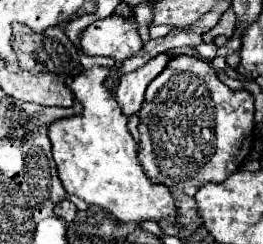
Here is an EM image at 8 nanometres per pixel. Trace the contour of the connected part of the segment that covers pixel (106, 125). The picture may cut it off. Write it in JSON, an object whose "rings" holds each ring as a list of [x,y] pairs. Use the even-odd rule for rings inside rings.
{"rings":[[[92,68],[80,72],[74,78],[68,78],[68,86],[84,104],[84,112],[78,116],[56,120],[48,128],[58,178],[62,180],[66,194],[74,194],[86,204],[108,210],[118,222],[158,224],[166,220],[178,228],[178,208],[168,186],[150,182],[150,178],[142,170],[136,140],[128,130],[128,118],[122,114],[112,92],[104,88],[104,80],[108,78],[108,74],[108,68]]]}

